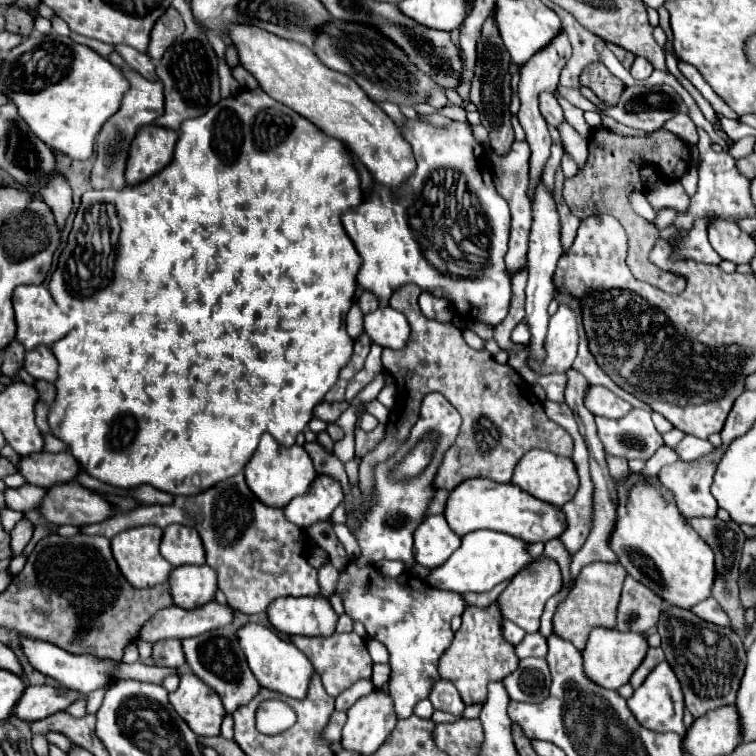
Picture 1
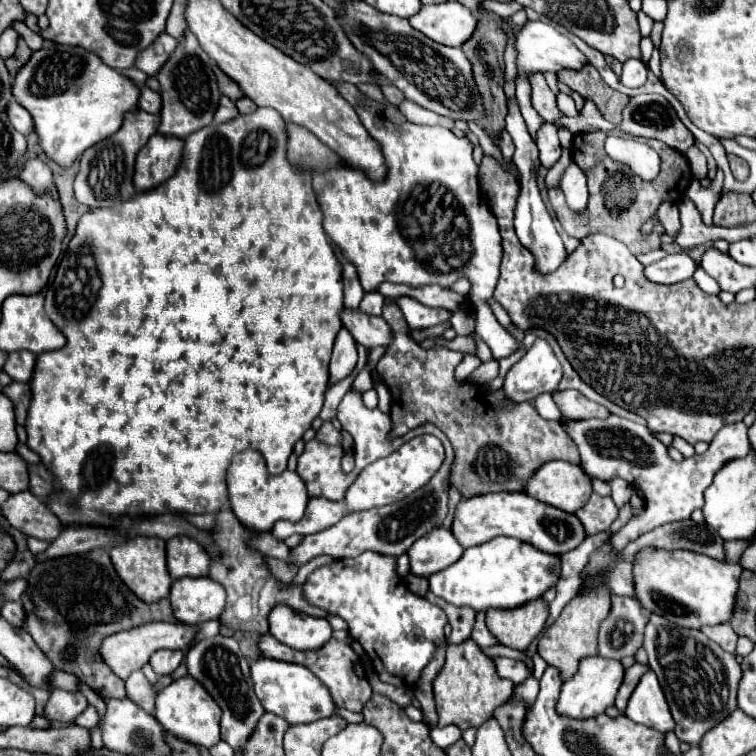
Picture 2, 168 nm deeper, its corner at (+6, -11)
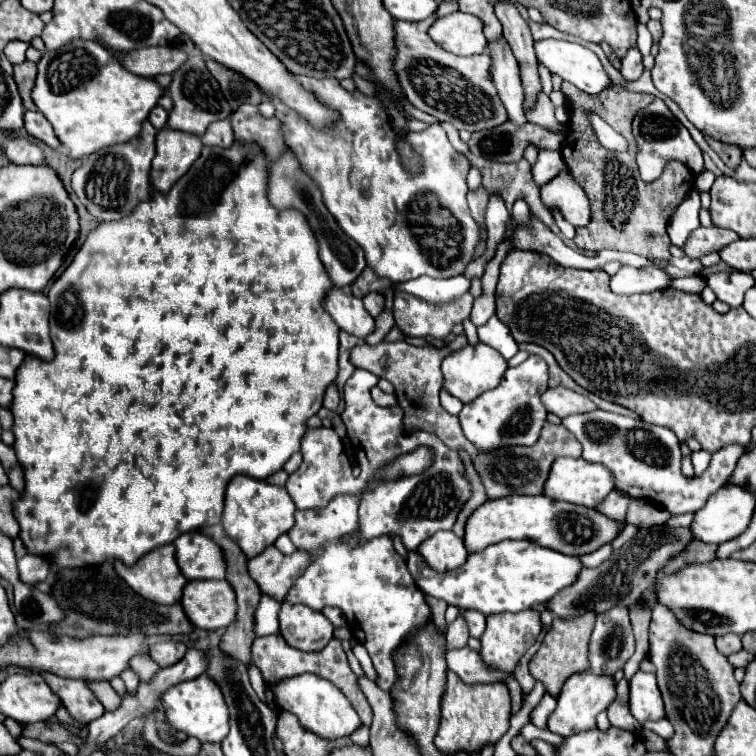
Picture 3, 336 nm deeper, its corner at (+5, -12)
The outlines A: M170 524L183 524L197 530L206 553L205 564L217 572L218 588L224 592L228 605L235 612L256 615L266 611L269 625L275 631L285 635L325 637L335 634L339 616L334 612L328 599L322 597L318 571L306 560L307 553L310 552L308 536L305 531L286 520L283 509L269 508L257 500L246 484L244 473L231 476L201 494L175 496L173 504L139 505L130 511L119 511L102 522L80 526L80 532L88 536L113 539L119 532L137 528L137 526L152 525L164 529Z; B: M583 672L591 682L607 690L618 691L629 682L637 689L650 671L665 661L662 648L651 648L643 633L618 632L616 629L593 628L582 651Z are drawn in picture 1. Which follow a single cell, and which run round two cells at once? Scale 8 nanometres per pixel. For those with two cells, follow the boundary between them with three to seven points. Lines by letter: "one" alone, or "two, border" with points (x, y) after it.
A: two, border (321, 597), (295, 597), (292, 595), (278, 597), (269, 605), (266, 611)
B: two, border (649, 647), (629, 677), (629, 681)

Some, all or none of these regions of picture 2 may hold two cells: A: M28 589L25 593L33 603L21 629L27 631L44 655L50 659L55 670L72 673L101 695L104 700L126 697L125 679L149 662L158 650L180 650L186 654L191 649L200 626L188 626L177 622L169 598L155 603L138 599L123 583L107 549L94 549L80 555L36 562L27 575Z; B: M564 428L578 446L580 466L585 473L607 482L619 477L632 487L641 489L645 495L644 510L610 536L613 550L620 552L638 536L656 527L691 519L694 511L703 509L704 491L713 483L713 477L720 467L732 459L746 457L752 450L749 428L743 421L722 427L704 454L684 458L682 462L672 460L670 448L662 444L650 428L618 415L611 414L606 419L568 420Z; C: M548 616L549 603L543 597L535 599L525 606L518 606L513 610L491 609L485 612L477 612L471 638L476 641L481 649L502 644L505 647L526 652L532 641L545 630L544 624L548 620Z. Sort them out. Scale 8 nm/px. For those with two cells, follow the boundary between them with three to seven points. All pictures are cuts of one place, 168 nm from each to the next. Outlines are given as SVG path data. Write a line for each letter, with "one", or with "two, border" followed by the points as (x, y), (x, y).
A: two, border (176, 622), (152, 620), (113, 632), (103, 639), (99, 655), (124, 680)
B: one
C: two, border (485, 612), (485, 625), (500, 643)

